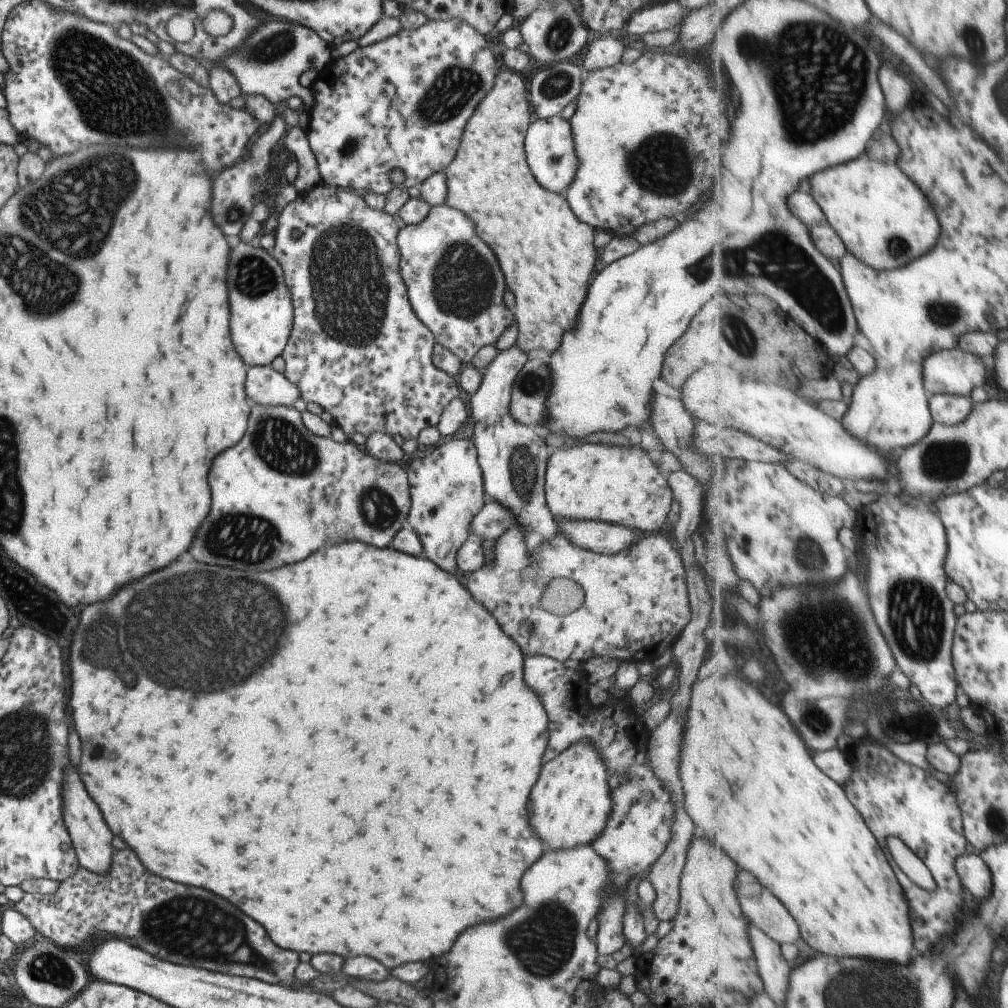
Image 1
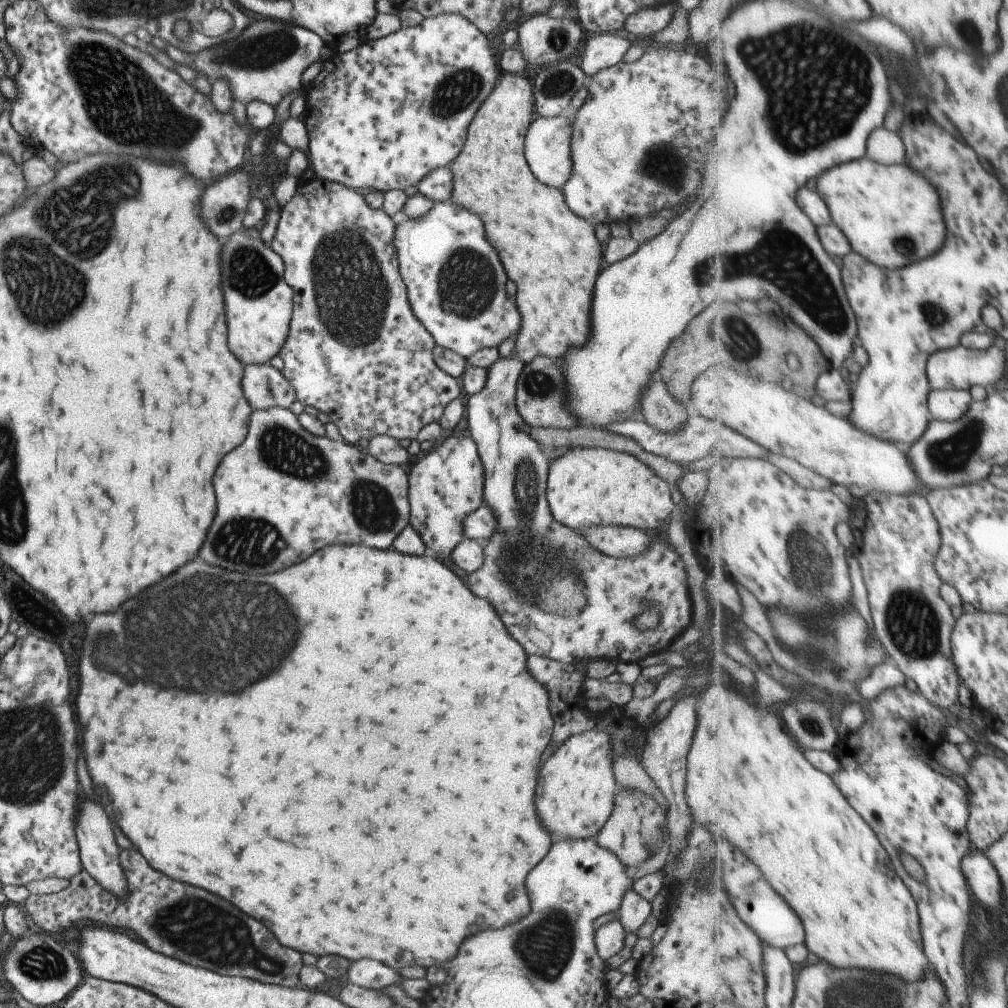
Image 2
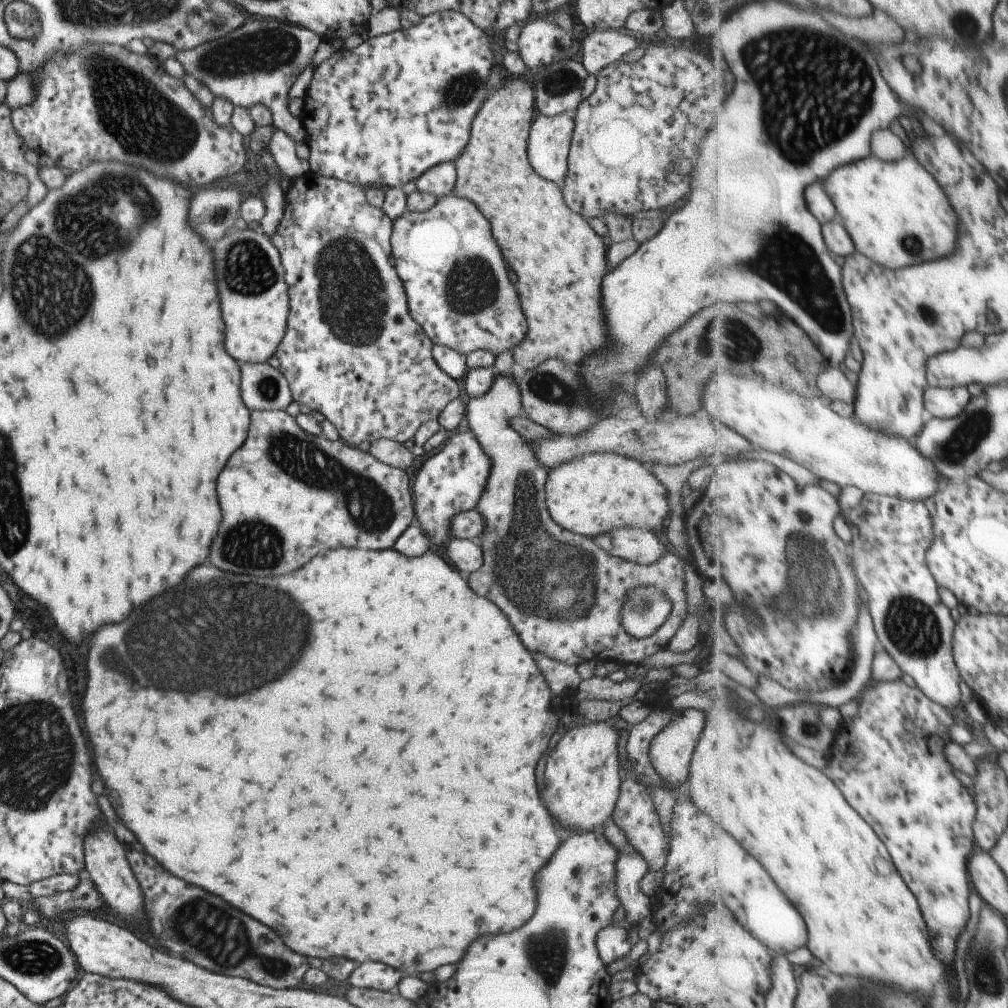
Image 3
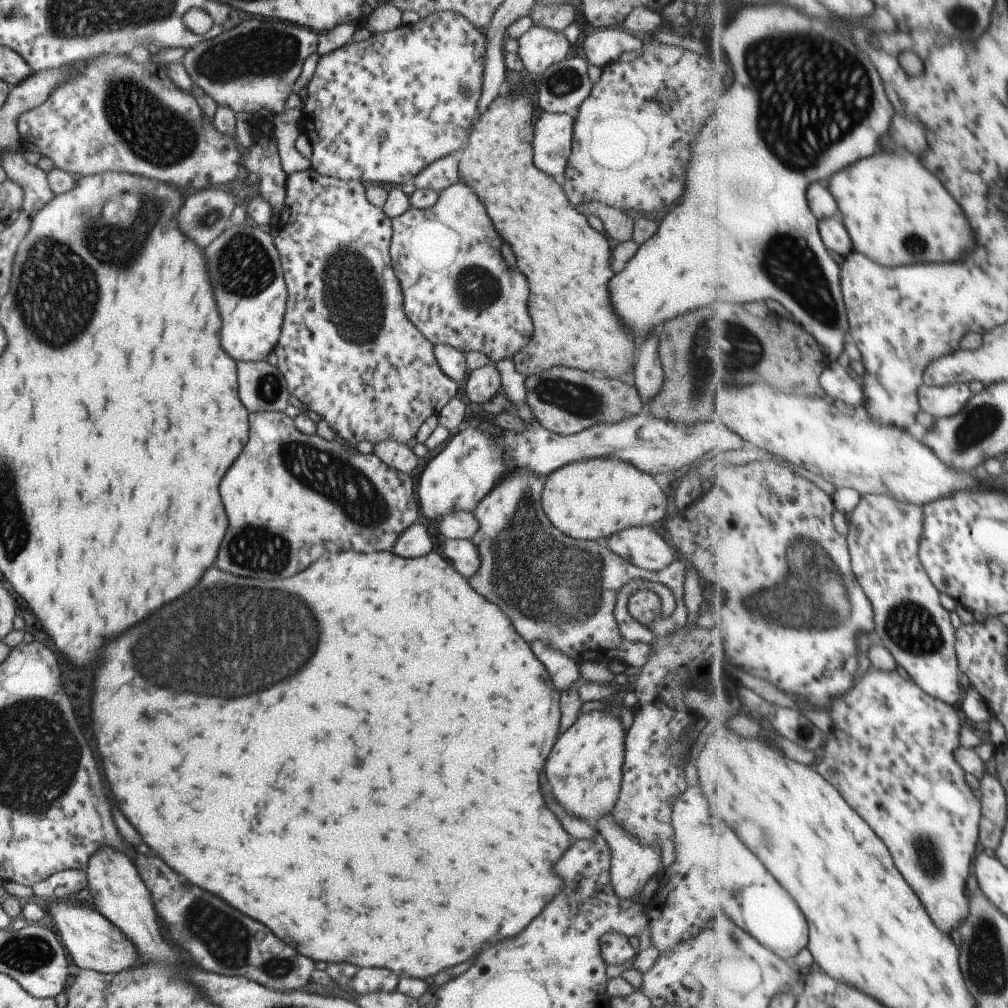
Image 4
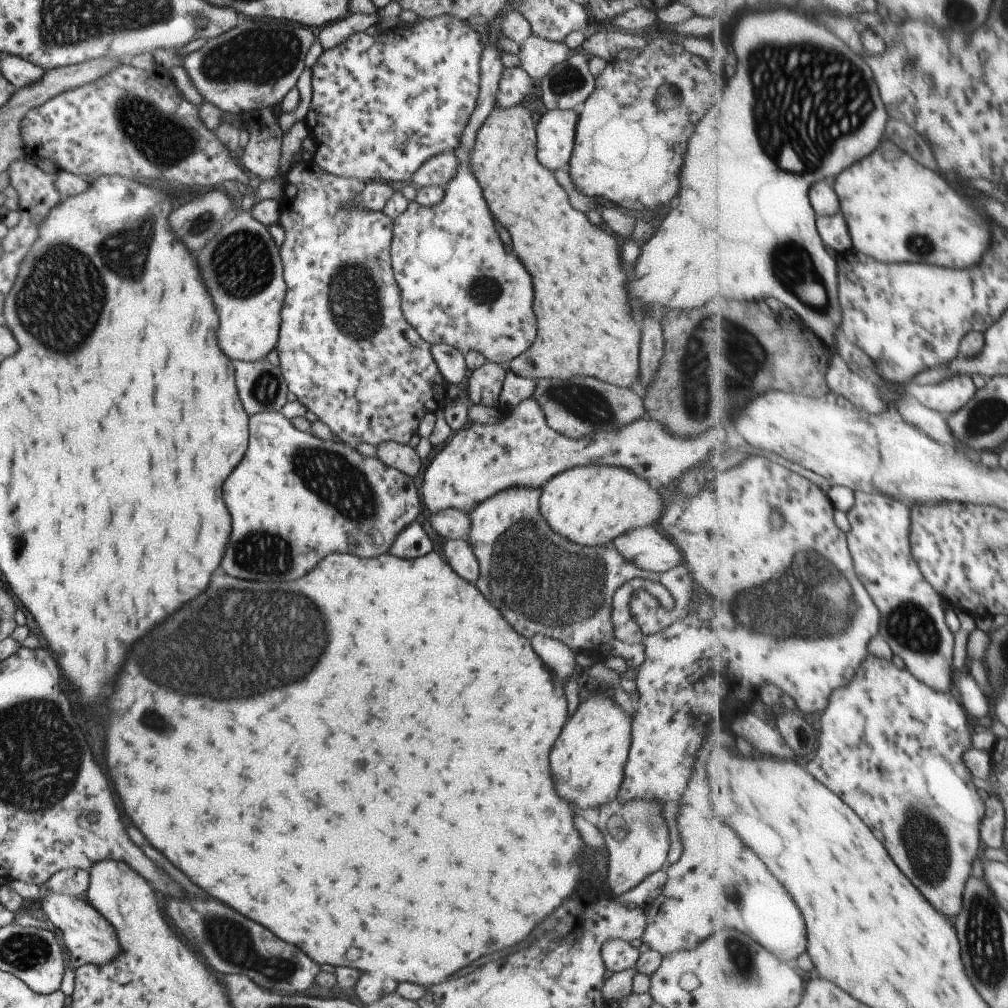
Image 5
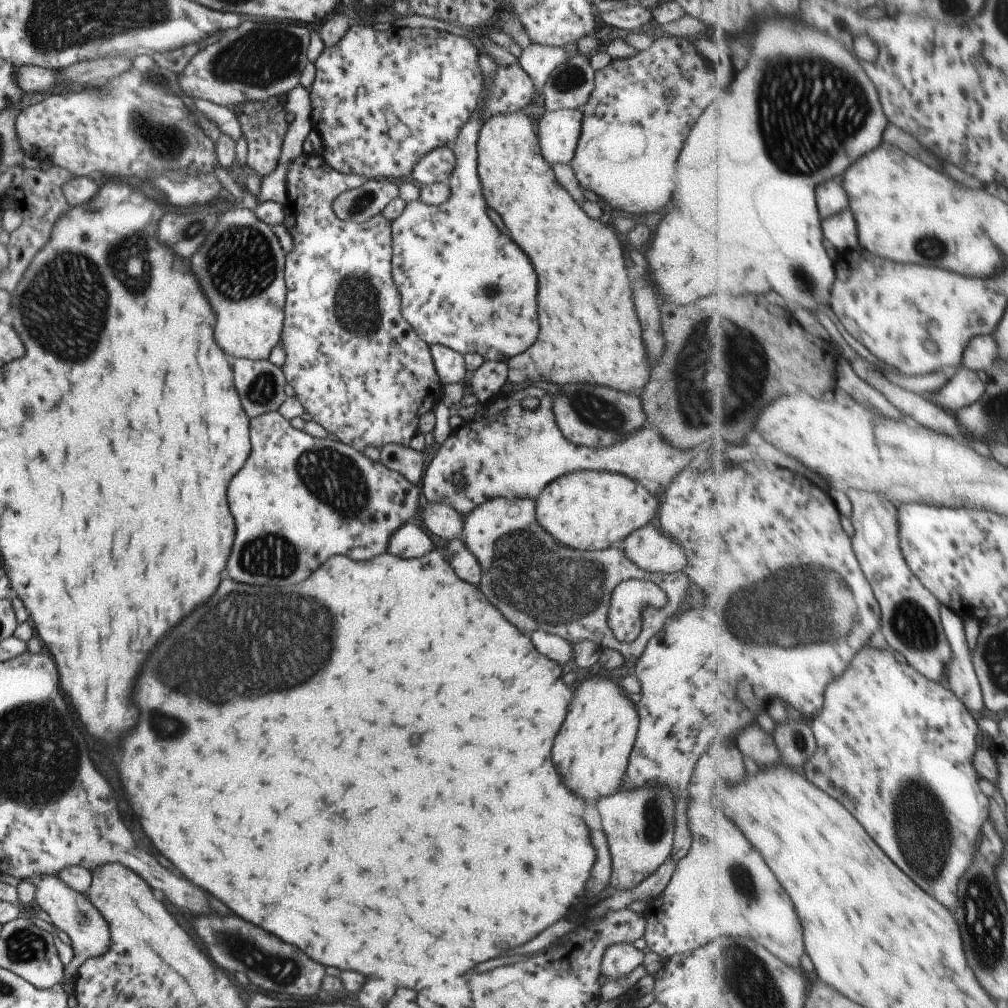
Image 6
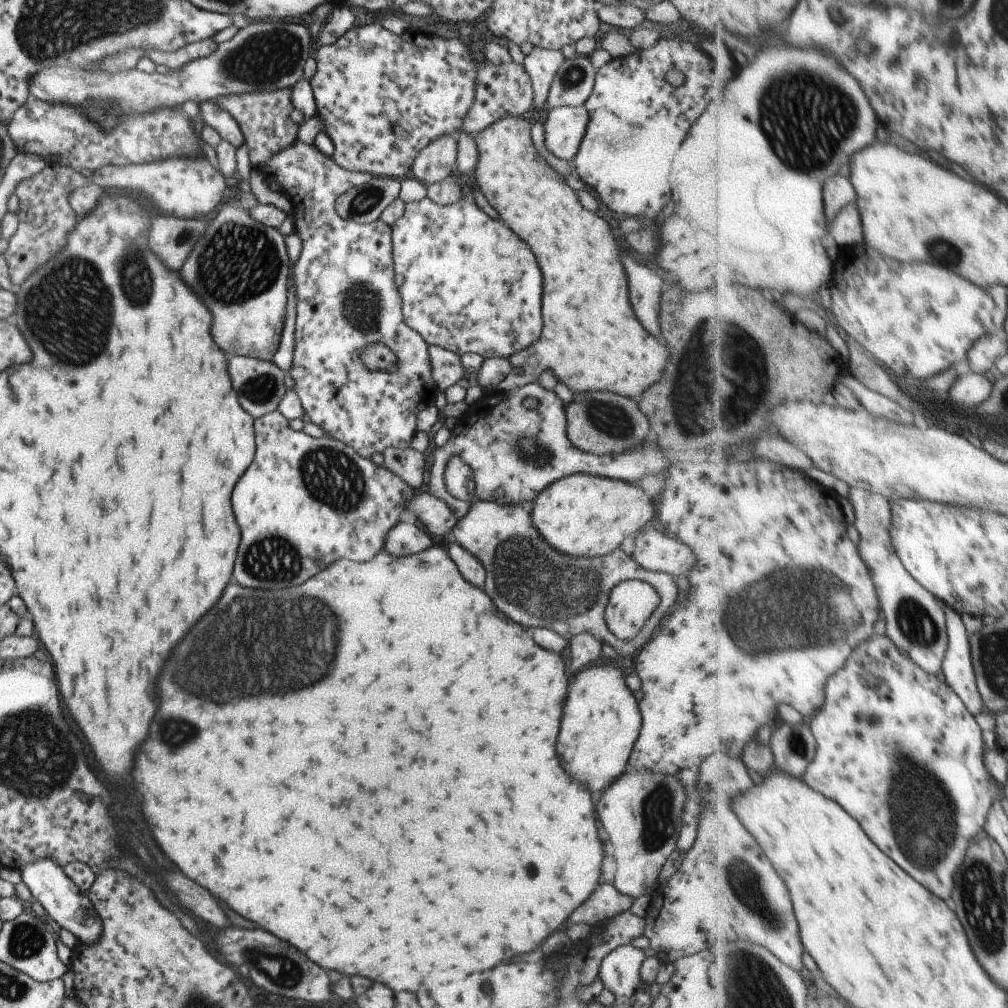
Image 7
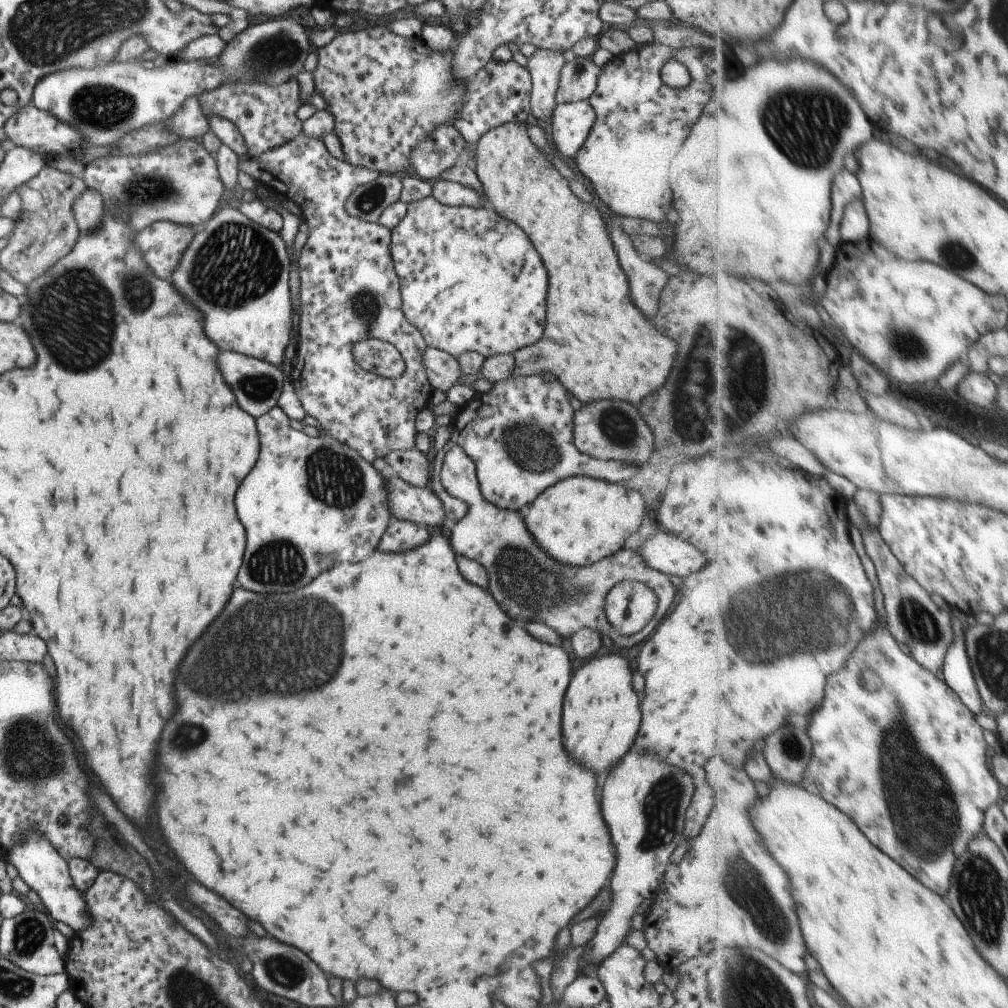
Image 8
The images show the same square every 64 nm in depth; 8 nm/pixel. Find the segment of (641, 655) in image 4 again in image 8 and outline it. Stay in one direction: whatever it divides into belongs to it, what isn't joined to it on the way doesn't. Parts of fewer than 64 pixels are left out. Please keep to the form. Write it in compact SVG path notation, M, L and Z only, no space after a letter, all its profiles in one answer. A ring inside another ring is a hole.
M454 446L445 454L445 459L441 468L441 483L444 488L453 496L457 497L466 504L469 504L464 518L461 518L447 532L451 547L455 550L458 556L462 555L476 562L479 562L488 573L489 586L494 586L494 600L498 602L498 606L516 620L534 620L547 624L549 627L562 628L564 620L568 620L568 626L574 626L576 620L580 620L582 628L590 628L596 630L600 634L606 634L612 638L612 642L618 648L632 648L642 644L644 640L648 640L654 634L657 626L666 618L670 611L670 606L676 598L677 588L670 581L670 576L646 565L638 552L620 549L618 552L603 558L589 565L574 565L561 563L555 558L552 558L531 535L531 532L525 525L523 516L518 511L509 511L497 507L495 504L483 499L479 489L477 474L475 473L475 464L472 459L459 446ZM622 581L638 581L649 586L658 597L657 609L654 611L654 616L648 621L648 624L642 628L642 638L624 638L609 622L605 615L606 597L609 590L612 590L616 584Z

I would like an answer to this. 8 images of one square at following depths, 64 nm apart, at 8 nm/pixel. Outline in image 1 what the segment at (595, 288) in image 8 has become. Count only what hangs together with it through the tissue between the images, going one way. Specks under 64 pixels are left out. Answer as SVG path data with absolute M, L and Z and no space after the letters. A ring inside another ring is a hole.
M512 69L498 72L493 87L480 101L480 104L474 109L472 116L468 119L454 160L450 162L444 170L448 187L445 203L460 212L464 212L464 214L474 222L476 234L478 234L478 236L494 250L494 254L496 254L496 258L498 258L498 262L500 262L500 268L502 268L502 272L504 272L505 284L510 288L515 298L515 306L512 311L514 315L513 320L519 332L516 345L518 345L523 352L527 352L527 354L530 350L543 348L551 356L554 350L558 348L558 342L561 343L561 338L565 333L564 330L568 330L570 326L574 326L574 318L576 318L576 314L578 314L578 306L580 306L582 300L586 298L586 290L588 290L588 282L590 282L592 272L594 272L594 264L596 264L596 254L598 250L594 247L595 230L585 222L582 222L572 212L564 195L551 193L541 184L538 184L538 181L534 178L533 172L530 170L529 164L527 163L527 154L525 152L525 136L531 123L531 112L528 90L521 77L521 73L517 73Z

